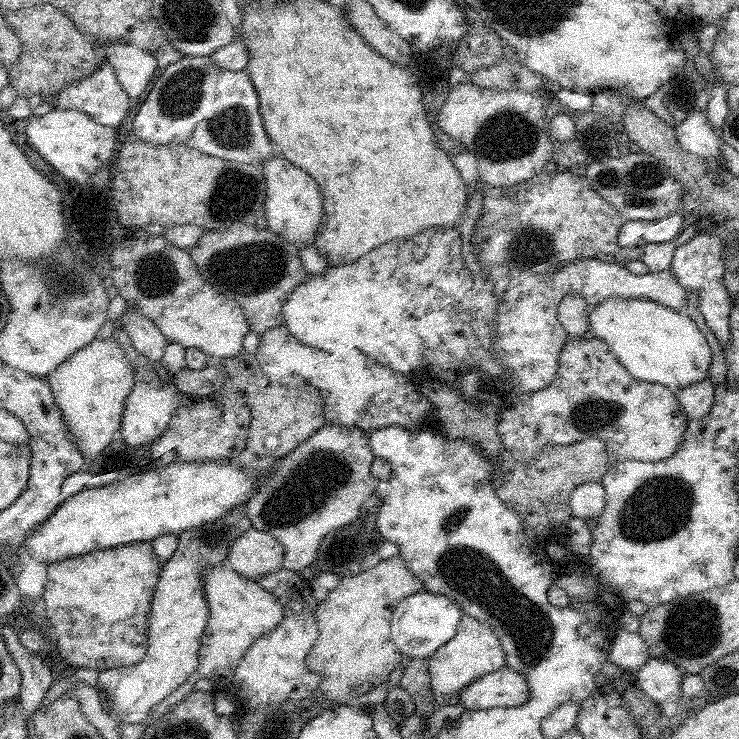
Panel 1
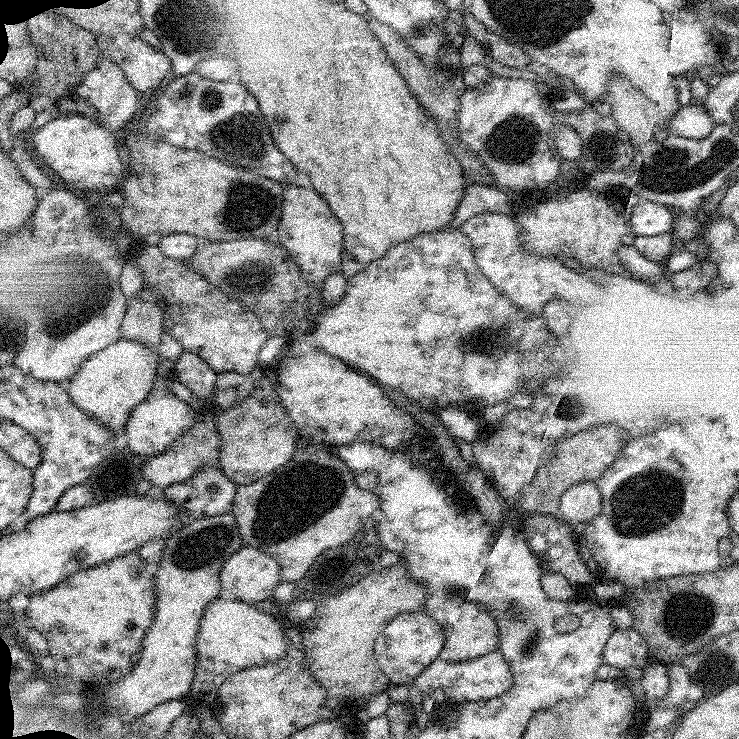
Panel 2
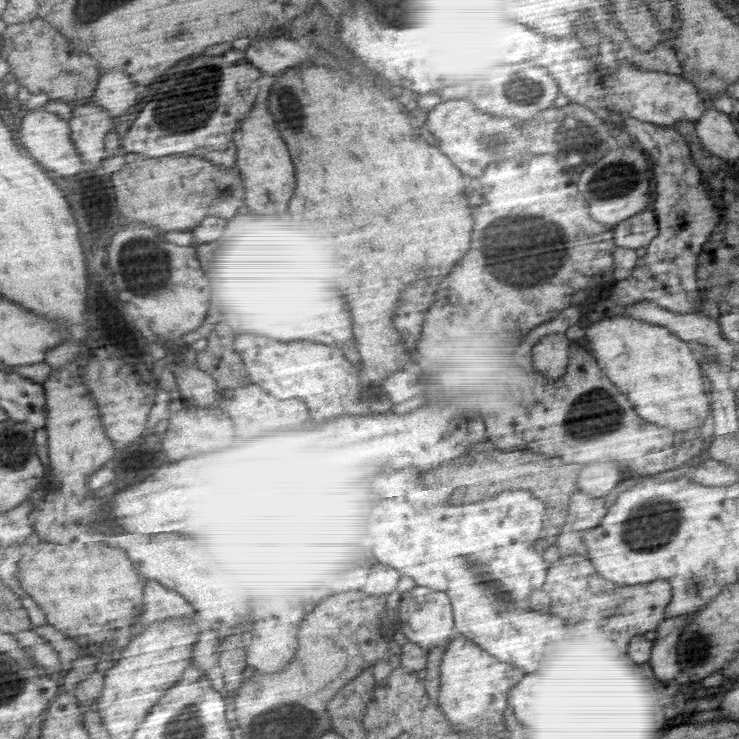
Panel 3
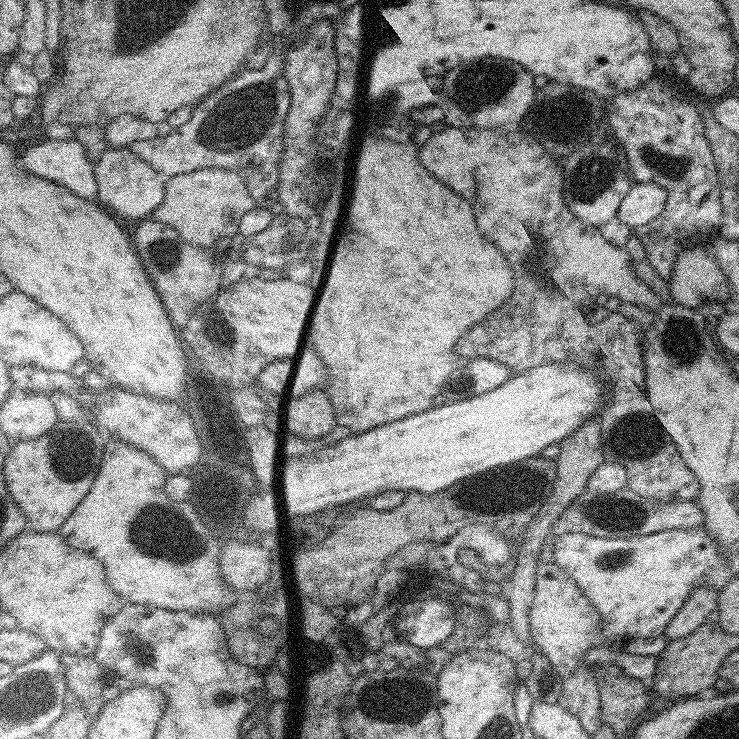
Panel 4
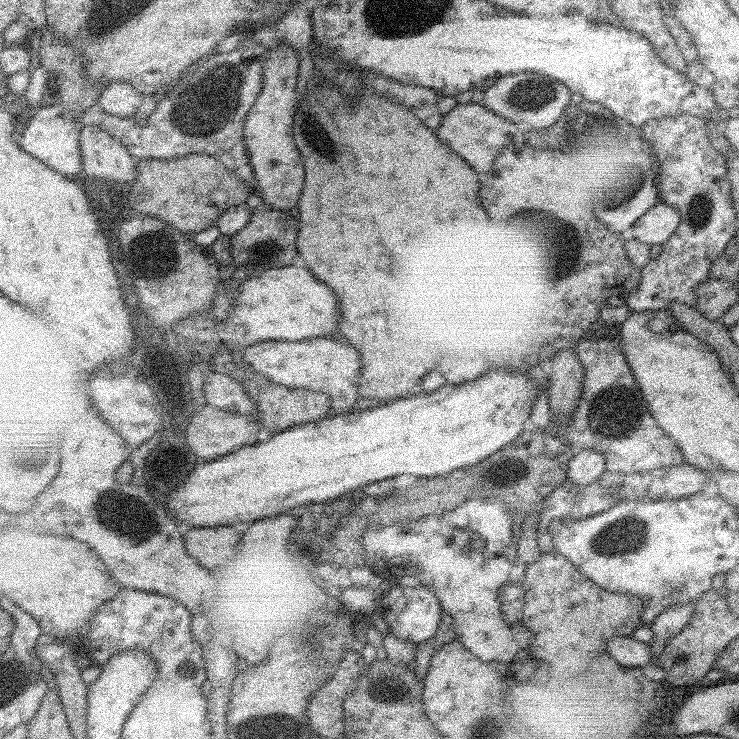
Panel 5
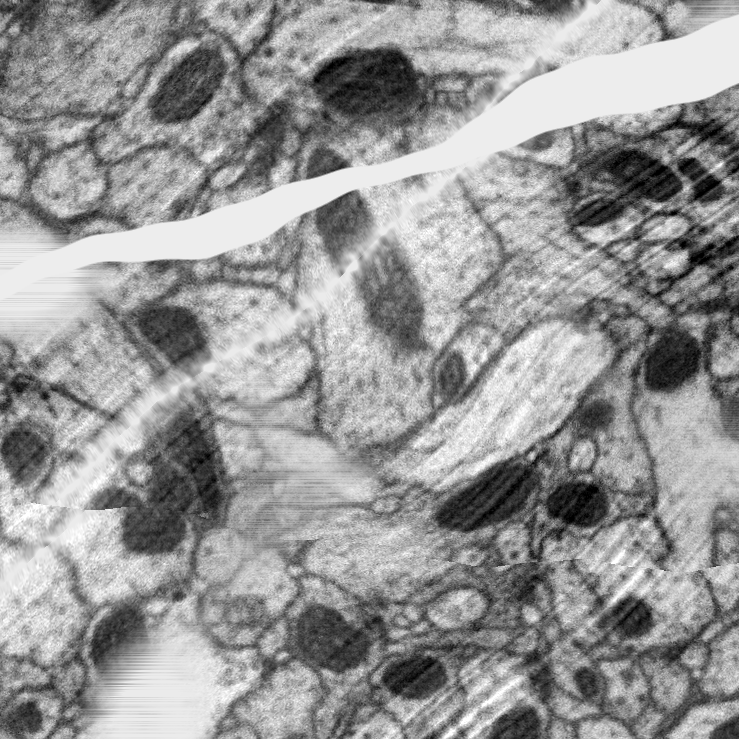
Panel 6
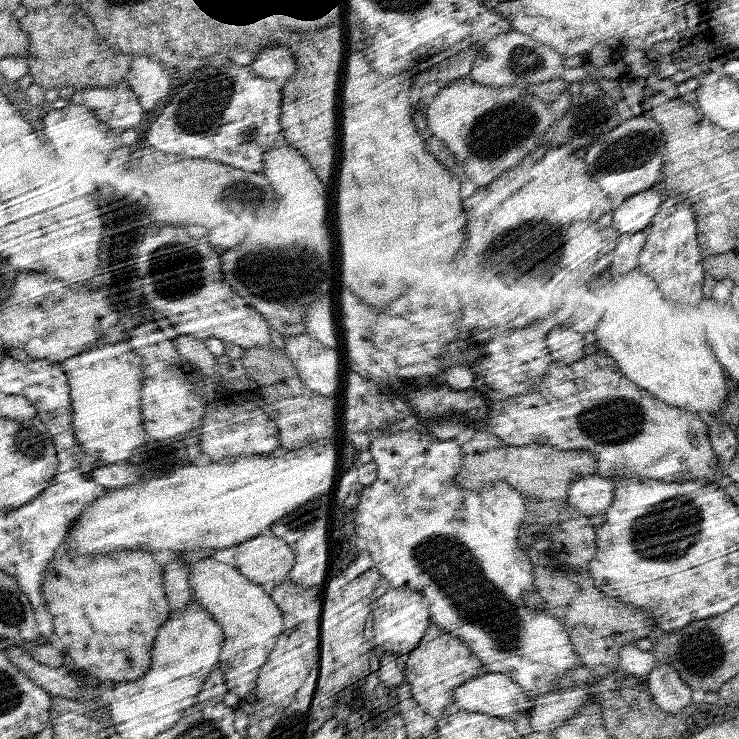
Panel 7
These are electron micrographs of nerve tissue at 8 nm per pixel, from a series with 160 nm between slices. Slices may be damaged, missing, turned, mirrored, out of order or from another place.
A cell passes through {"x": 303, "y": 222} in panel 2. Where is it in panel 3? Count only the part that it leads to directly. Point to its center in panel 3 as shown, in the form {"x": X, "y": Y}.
{"x": 267, "y": 165}

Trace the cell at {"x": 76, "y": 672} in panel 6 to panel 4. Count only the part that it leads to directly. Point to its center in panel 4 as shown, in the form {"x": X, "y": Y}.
{"x": 86, "y": 678}

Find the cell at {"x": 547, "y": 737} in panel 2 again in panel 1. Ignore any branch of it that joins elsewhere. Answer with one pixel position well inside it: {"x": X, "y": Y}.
{"x": 565, "y": 718}

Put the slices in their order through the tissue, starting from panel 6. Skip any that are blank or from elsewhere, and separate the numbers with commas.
6, 4, 5, 3, 7, 1, 2

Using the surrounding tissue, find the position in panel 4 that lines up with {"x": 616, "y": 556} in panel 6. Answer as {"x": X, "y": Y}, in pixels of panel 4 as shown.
{"x": 633, "y": 569}

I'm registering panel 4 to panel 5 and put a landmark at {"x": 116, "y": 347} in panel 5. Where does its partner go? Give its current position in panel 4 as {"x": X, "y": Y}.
{"x": 150, "y": 355}

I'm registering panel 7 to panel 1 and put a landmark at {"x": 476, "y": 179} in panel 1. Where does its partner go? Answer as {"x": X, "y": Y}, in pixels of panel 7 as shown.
{"x": 470, "y": 185}

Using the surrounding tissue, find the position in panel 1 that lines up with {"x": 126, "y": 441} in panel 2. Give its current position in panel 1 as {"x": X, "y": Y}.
{"x": 119, "y": 431}

